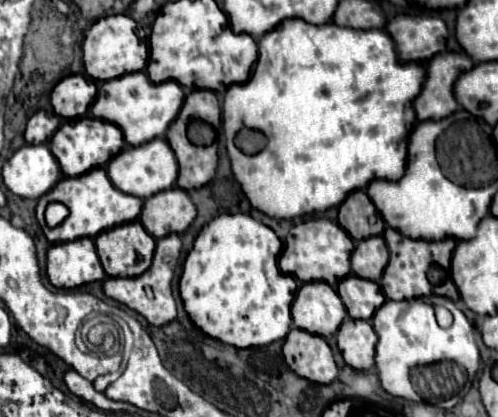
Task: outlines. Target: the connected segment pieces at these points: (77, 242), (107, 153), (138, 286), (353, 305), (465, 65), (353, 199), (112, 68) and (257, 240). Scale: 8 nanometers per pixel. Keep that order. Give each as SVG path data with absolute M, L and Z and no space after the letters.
M82 237L52 245L48 249L46 275L58 289L74 289L104 279L104 269L100 267L94 239Z
M78 117L78 119L70 119L64 121L56 135L50 139L50 149L56 155L62 173L68 177L76 177L82 175L84 171L90 171L92 167L104 167L110 159L114 159L124 147L124 139L122 139L122 131L108 121L96 119L96 117Z
M168 235L164 239L160 239L156 243L156 253L154 253L154 261L150 265L150 269L146 273L142 273L140 277L130 277L130 279L106 279L104 281L104 293L108 297L112 297L114 301L120 301L124 305L128 305L130 309L138 311L142 317L146 317L146 321L150 325L166 325L170 321L176 319L176 303L172 297L172 279L174 279L174 271L178 265L178 257L180 257L180 235Z
M348 275L338 285L338 295L344 299L352 319L372 319L374 311L386 301L380 285L356 275Z
M440 53L436 55L436 59L430 59L428 69L426 69L426 83L422 87L422 93L418 95L418 99L414 101L414 109L418 115L418 121L428 121L428 119L444 119L448 115L452 115L460 105L454 97L454 83L456 79L464 73L470 71L474 67L474 61L466 55L466 53Z
M354 191L338 209L338 223L356 241L382 235L384 221L374 219L376 207L368 199L366 191Z
M110 15L98 19L86 33L82 43L86 73L96 81L116 79L124 73L144 71L148 63L148 39L146 31L128 15Z
M244 213L218 215L204 225L180 277L180 297L194 325L240 349L284 339L292 325L290 305L298 283L278 267L282 249L284 243L270 227Z

